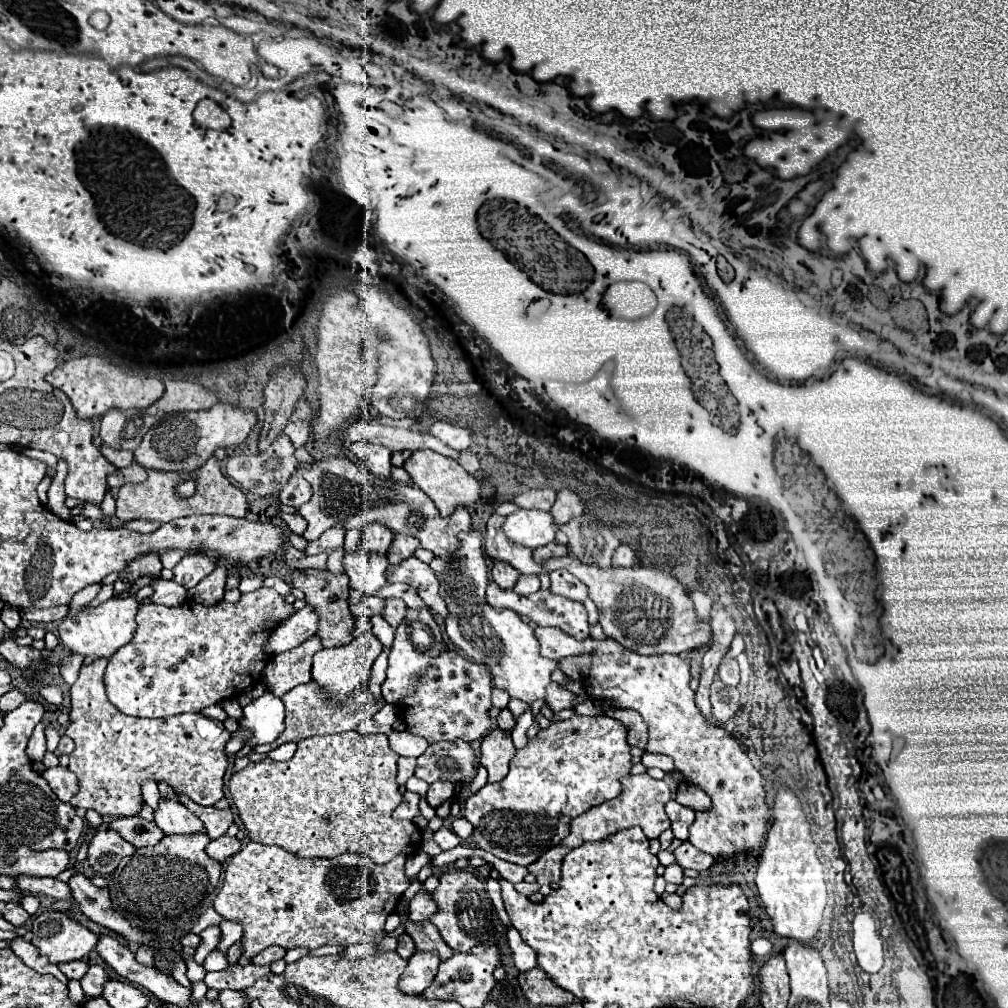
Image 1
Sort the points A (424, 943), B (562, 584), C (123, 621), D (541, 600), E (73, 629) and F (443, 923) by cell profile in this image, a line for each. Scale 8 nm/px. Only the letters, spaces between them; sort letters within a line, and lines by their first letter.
A
B
C E
D
F

